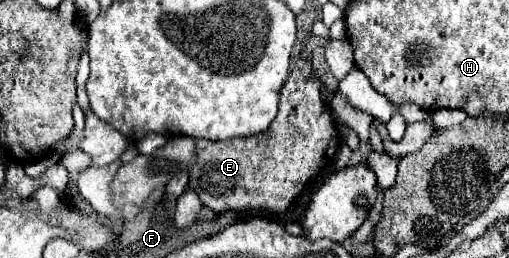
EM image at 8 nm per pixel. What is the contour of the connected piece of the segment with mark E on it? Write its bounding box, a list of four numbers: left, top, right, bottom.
[188,70,340,214]

